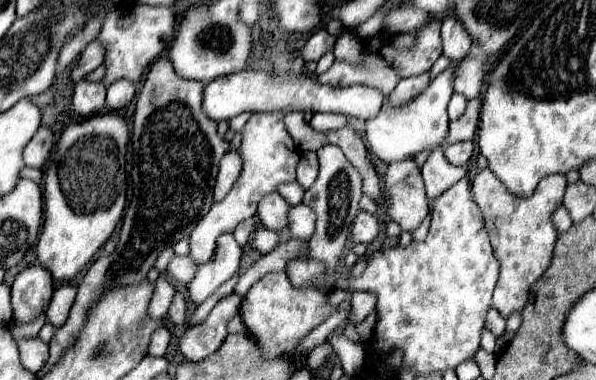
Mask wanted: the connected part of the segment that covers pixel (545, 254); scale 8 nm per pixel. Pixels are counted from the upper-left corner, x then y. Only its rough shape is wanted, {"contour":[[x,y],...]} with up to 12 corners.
{"contour":[[489,168],[471,182],[503,318],[525,308],[557,240],[565,176],[511,194]]}

